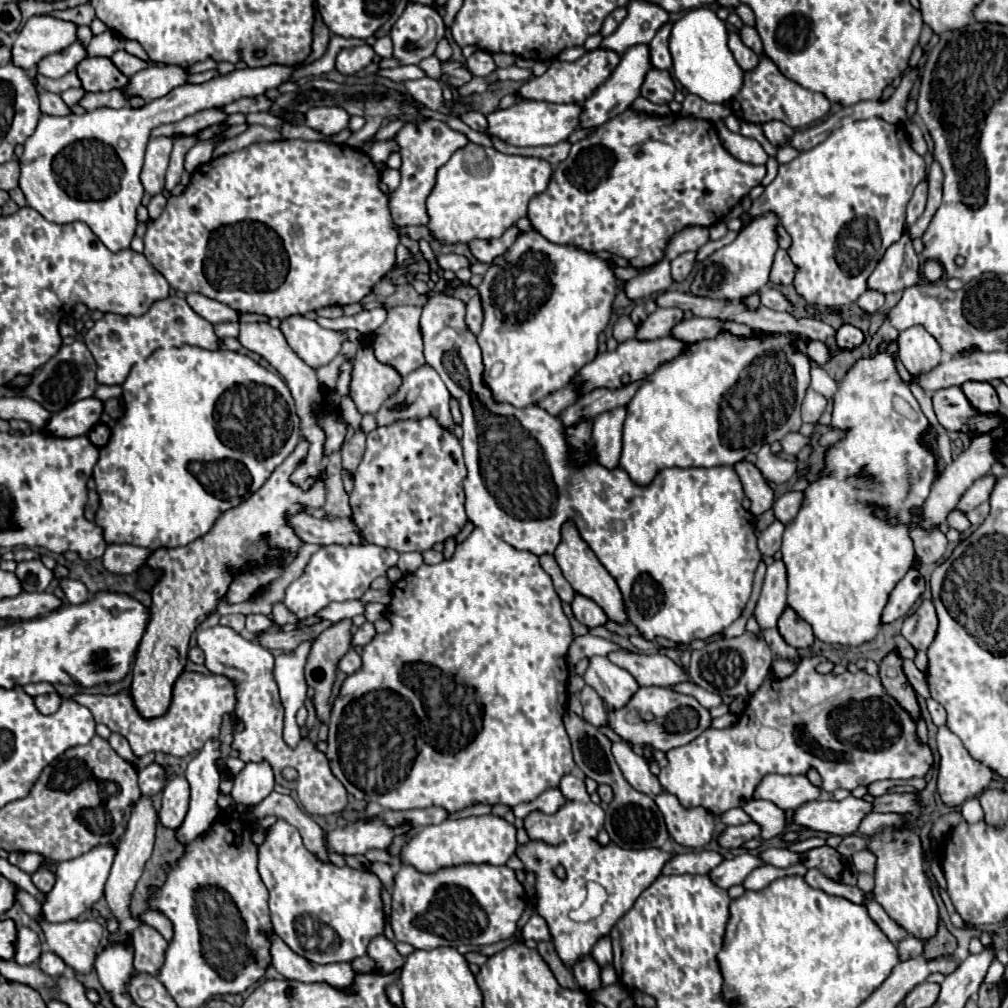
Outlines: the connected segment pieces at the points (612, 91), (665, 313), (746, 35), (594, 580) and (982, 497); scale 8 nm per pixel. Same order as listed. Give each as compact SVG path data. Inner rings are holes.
M638 44L634 48L628 48L620 56L620 64L616 70L610 74L610 78L594 90L594 94L582 104L582 116L580 116L580 126L590 128L590 126L602 126L606 120L612 120L614 116L622 114L624 110L630 108L630 104L640 96L640 86L642 80L646 78L646 72L652 68L650 64L650 48L646 44Z
M656 308L654 314L650 314L640 326L638 326L638 340L654 340L668 336L672 326L676 326L684 318L684 312L680 308Z
M744 26L744 28L740 30L740 38L742 38L742 42L744 42L750 50L754 50L758 56L764 54L764 50L762 50L762 40L760 40L756 28L752 28L752 26Z
M564 524L562 542L554 552L554 558L556 558L558 566L562 568L564 578L570 582L570 586L578 594L594 600L604 610L608 620L612 620L616 624L628 624L630 622L626 616L626 604L622 600L622 594L620 594L616 580L610 576L610 572L606 572L606 568L600 564L600 560L594 556L594 552L588 548L588 544L578 536L578 530L572 524Z
M982 476L980 480L976 480L976 482L964 492L964 496L960 498L960 502L958 502L956 508L958 508L962 514L968 514L968 512L974 510L978 504L986 502L988 496L990 496L990 492L992 492L994 482L996 482L996 476Z

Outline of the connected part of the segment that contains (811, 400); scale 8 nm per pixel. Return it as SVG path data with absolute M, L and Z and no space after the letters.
M808 390L806 398L804 398L804 404L802 404L802 422L816 424L818 418L822 416L822 412L826 410L826 404L828 404L828 400L822 394L818 394L814 390Z

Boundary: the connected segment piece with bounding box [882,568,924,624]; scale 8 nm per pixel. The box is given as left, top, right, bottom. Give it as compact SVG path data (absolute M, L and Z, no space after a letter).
M910 568L908 574L892 590L890 600L882 612L882 624L890 624L900 616L906 616L906 612L922 596L922 592L924 592L924 578L920 576L918 570Z

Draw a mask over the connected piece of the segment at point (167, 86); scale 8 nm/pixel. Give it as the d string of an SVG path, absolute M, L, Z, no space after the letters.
M148 66L130 78L126 88L122 88L122 92L126 92L126 98L140 96L146 102L150 102L186 84L186 80L188 80L188 74L180 66L164 66L164 68Z

